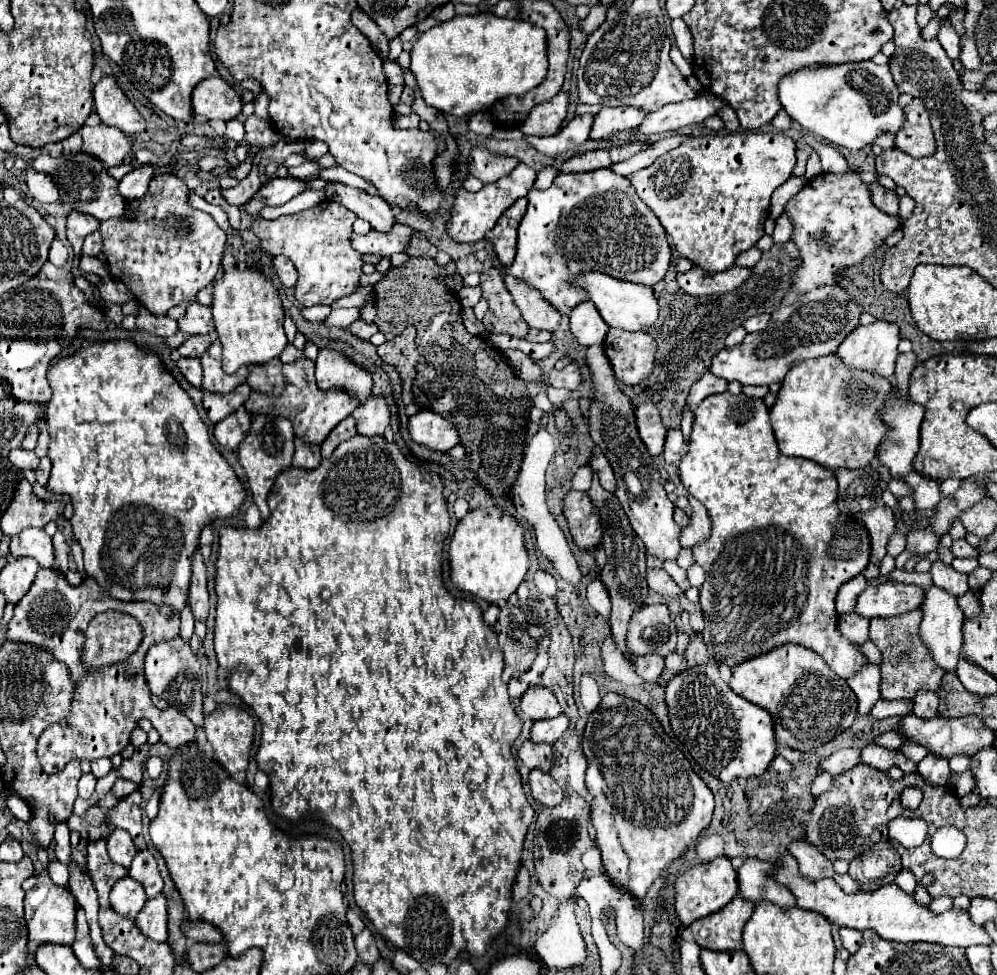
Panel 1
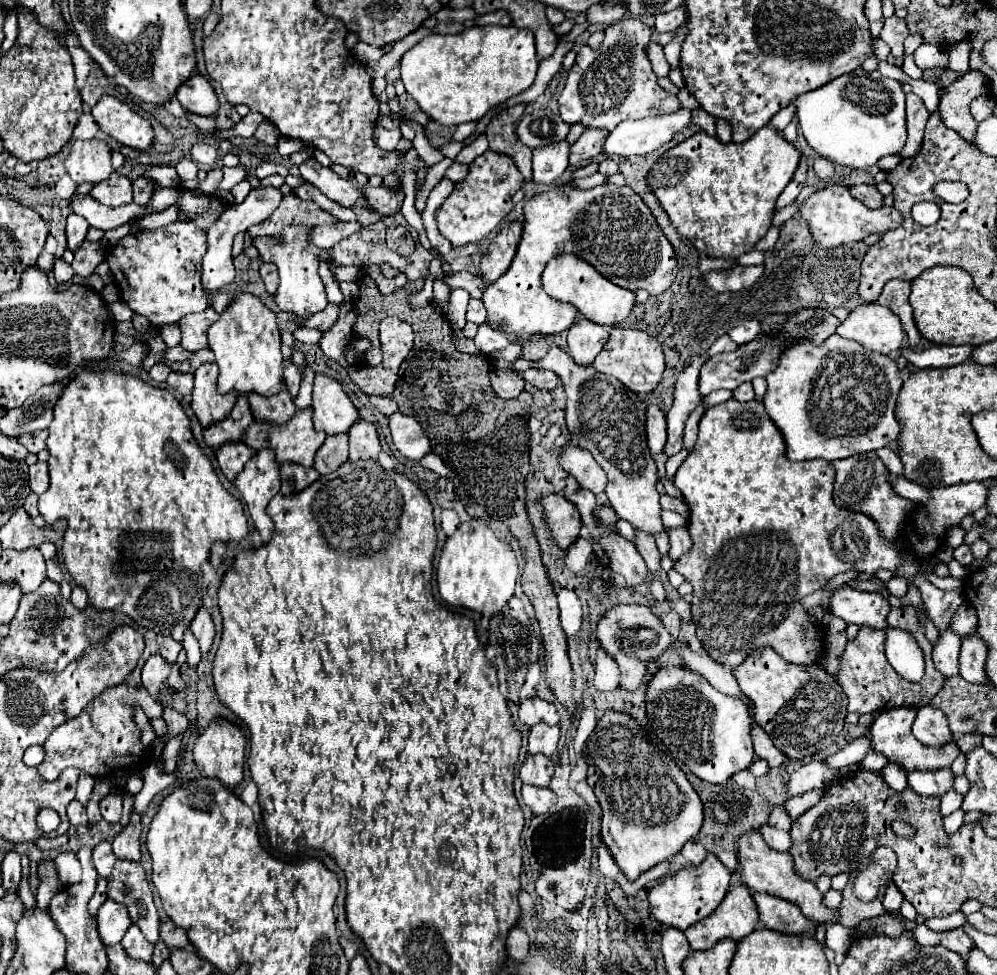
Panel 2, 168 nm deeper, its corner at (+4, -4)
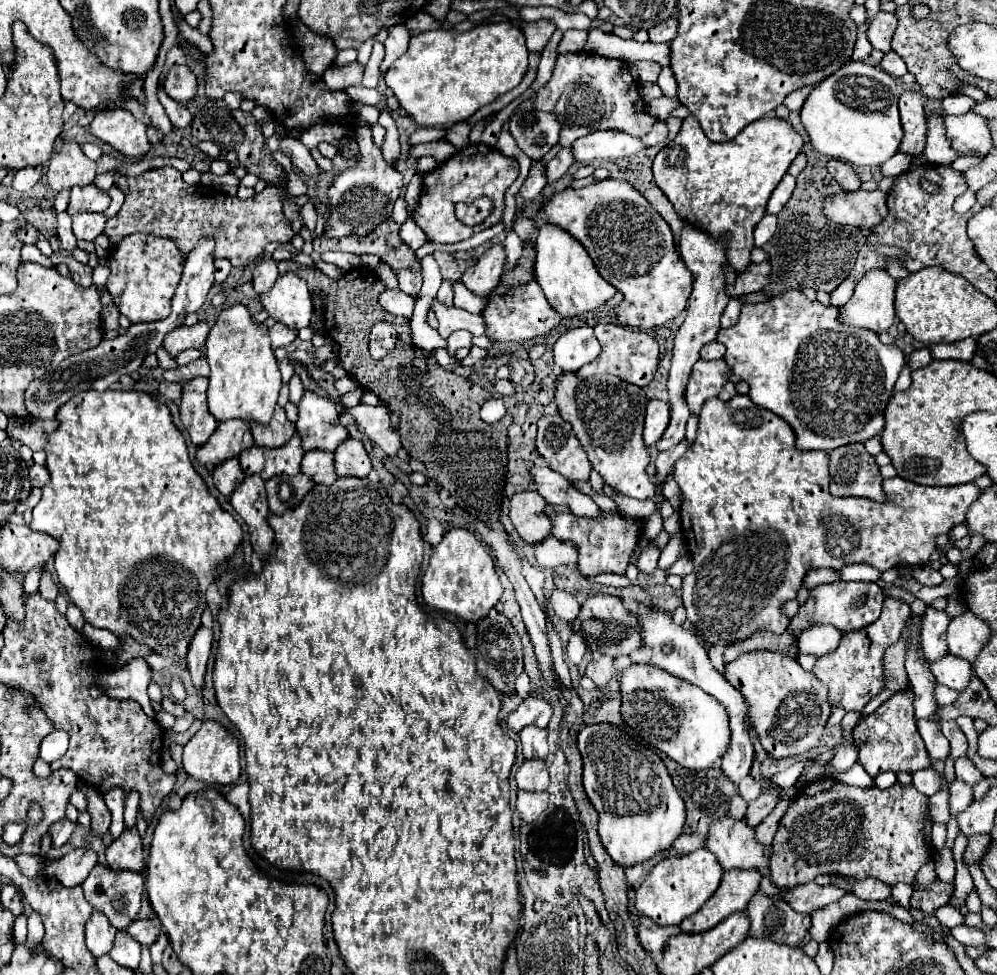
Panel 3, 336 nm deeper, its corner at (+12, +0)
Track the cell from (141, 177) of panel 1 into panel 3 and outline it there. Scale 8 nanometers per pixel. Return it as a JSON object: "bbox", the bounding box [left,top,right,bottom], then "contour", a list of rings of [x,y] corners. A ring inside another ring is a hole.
{"bbox":[67,184,111,216],"contour":[[[95,184],[89,186],[75,186],[71,188],[67,214],[73,216],[77,212],[103,212],[111,204],[111,196],[107,192],[101,192],[95,188]]]}

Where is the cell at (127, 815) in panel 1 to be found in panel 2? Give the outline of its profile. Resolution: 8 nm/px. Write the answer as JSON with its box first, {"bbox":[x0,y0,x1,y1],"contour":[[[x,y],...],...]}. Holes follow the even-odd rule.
{"bbox":[113,812,141,860],"contour":[[[131,812],[129,824],[115,836],[113,850],[117,858],[121,860],[139,860],[139,834],[141,834],[141,816],[137,812]]]}

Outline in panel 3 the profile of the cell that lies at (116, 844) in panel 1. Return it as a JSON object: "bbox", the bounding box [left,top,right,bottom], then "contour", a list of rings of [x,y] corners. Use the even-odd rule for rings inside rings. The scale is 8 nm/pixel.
{"bbox":[45,848,97,888],"contour":[[[73,848],[63,858],[57,858],[57,860],[47,858],[45,876],[49,878],[57,876],[57,880],[63,886],[75,888],[87,878],[87,874],[93,870],[95,864],[97,864],[97,854],[91,848]]]}

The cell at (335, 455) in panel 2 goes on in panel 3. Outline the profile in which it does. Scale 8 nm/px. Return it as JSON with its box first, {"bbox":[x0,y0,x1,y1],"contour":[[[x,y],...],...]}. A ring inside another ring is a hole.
{"bbox":[301,450,337,486],"contour":[[[311,450],[311,452],[307,452],[303,456],[303,462],[301,462],[301,472],[307,478],[311,478],[315,484],[331,486],[331,482],[337,480],[333,454],[325,452],[325,450]]]}

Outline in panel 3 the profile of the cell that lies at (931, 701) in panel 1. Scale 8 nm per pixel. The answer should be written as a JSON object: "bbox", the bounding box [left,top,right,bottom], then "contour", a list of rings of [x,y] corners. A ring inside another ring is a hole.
{"bbox":[917,720,949,762],"contour":[[[917,720],[919,734],[927,746],[927,754],[933,762],[945,760],[949,756],[949,742],[947,738],[939,732],[939,726],[931,720]]]}

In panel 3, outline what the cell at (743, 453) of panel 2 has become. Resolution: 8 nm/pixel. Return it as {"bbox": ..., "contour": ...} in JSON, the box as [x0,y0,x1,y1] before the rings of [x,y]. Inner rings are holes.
{"bbox":[673,396,981,644],"contour":[[[733,396],[729,402],[723,402],[719,398],[709,398],[703,404],[703,410],[699,414],[699,428],[697,428],[697,440],[689,450],[675,462],[675,472],[673,472],[675,482],[679,484],[683,492],[683,504],[681,504],[681,530],[683,538],[687,542],[691,560],[695,564],[693,574],[683,578],[683,604],[687,608],[687,620],[695,626],[699,638],[703,638],[705,644],[731,644],[749,638],[753,632],[759,628],[771,630],[773,634],[783,634],[789,626],[789,618],[781,614],[781,604],[787,600],[793,600],[797,596],[797,590],[803,586],[803,576],[811,568],[833,568],[839,570],[847,564],[869,564],[877,568],[879,572],[895,568],[895,566],[915,566],[915,564],[927,564],[929,556],[935,550],[935,536],[947,534],[953,526],[965,522],[965,512],[967,508],[979,498],[981,490],[971,482],[971,484],[961,484],[961,486],[919,486],[909,480],[903,480],[899,476],[883,480],[883,492],[885,492],[885,502],[873,502],[869,498],[837,498],[829,492],[829,454],[827,452],[805,452],[797,450],[795,446],[795,432],[791,426],[783,422],[777,414],[771,414],[769,410],[763,410],[751,402],[749,396]]]}

